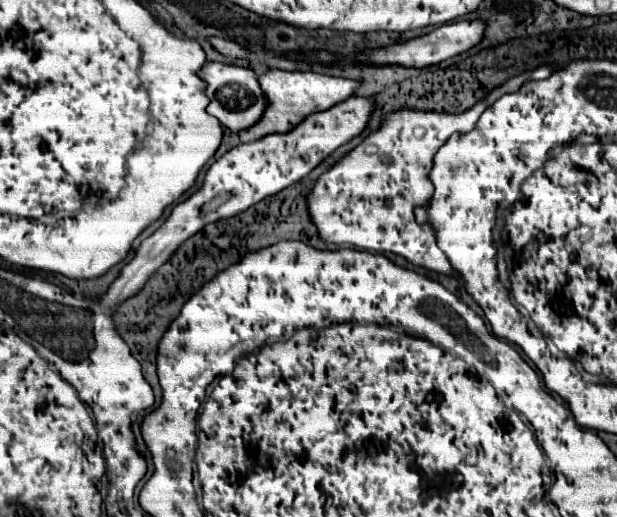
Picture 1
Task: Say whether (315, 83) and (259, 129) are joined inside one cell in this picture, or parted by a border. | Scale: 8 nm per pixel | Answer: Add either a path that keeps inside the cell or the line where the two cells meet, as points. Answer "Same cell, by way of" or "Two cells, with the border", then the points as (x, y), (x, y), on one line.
Same cell, by way of (305, 84), (299, 91)

